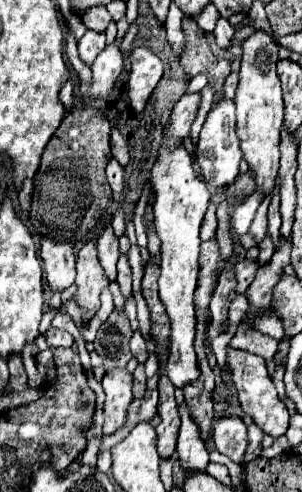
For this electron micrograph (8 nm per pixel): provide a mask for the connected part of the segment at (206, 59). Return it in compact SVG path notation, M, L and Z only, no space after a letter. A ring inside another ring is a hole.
M182 18L182 32L186 36L186 46L180 52L180 62L190 78L200 72L210 74L210 82L216 84L216 98L222 96L224 78L230 74L230 62L212 54L206 32L200 30L194 18Z

